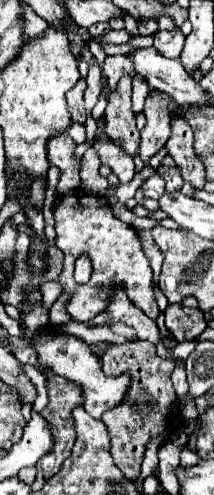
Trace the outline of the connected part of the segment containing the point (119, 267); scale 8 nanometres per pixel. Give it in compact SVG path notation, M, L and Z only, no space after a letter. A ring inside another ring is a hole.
M76 194L74 198L70 196L70 200L62 202L62 196L56 200L54 204L54 220L56 220L56 240L54 244L64 252L64 270L58 276L58 282L62 284L62 292L70 294L68 300L68 314L78 320L78 322L88 322L90 318L94 318L96 314L100 314L108 302L110 296L114 294L114 284L120 282L122 288L126 290L128 298L152 320L158 318L158 304L154 300L154 292L152 292L152 268L148 258L142 252L140 246L140 238L138 232L122 222L120 218L116 218L112 214L112 208L108 204L108 200L104 196L94 196L94 194L86 194L86 206L80 200L80 194ZM80 254L88 254L90 262L92 262L92 280L88 284L76 284L74 282L74 262Z

